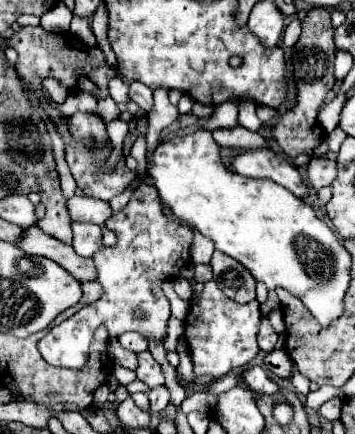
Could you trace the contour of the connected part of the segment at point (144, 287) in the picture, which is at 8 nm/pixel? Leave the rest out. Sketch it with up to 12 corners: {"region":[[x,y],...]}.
{"region":[[141,184],[105,226],[93,258],[101,298],[37,344],[53,366],[81,368],[91,336],[161,342],[161,286],[191,262],[195,232]]}

